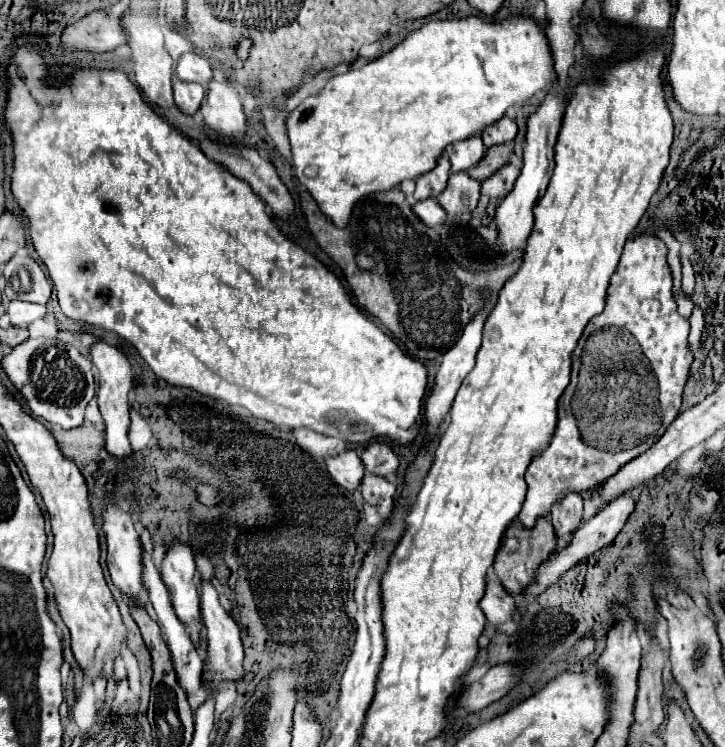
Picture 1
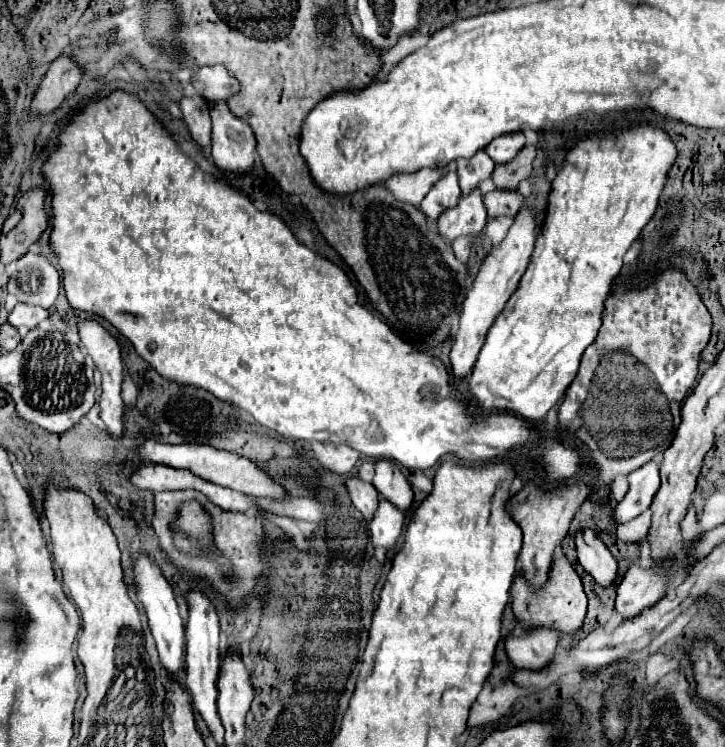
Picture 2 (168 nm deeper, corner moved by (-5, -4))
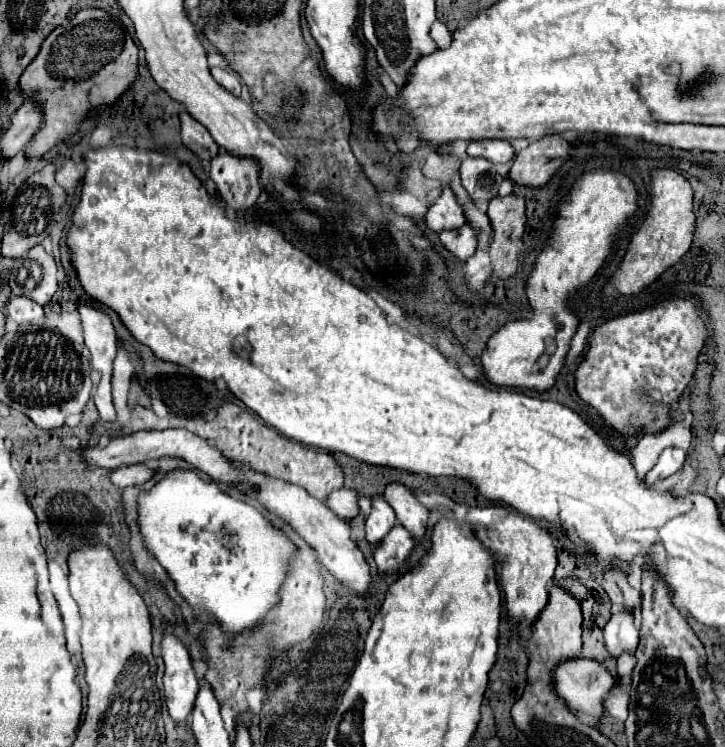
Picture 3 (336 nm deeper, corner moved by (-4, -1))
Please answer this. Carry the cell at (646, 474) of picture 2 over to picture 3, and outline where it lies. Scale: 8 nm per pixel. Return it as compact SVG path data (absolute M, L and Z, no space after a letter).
M666 448L666 450L660 454L656 466L646 474L648 486L652 486L654 482L658 482L658 480L662 480L662 478L668 478L668 476L676 474L676 472L684 466L686 458L688 458L686 450L682 450L682 448Z

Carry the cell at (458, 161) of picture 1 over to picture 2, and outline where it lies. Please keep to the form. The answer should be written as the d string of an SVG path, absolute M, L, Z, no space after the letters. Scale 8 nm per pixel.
M485 149L481 153L475 153L469 157L469 161L457 161L457 175L459 175L459 185L463 193L469 193L471 189L477 187L479 181L489 179L493 173L495 163L489 159Z

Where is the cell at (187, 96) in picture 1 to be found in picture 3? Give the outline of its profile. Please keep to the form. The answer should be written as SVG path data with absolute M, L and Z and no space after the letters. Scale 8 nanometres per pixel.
M186 110L180 112L180 134L184 146L204 160L212 160L220 150L216 142L212 142L208 130L204 130L204 126L200 126L200 122L196 122Z

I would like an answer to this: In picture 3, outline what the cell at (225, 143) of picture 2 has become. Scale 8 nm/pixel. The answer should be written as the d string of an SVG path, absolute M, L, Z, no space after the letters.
M218 154L212 160L210 178L226 208L240 212L256 204L262 192L256 168L254 160L234 158L232 154Z

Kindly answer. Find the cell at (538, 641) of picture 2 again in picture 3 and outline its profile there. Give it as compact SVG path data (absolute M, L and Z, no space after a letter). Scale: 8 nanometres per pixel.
M586 658L562 662L554 670L554 684L556 684L558 696L562 696L568 702L568 706L572 710L576 710L578 716L590 718L590 720L602 720L604 718L604 700L608 698L608 694L614 686L614 678L602 664L598 664L594 660L586 660Z

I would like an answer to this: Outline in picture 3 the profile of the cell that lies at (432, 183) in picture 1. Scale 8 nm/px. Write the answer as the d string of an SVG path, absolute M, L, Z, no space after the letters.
M444 186L442 196L430 206L426 212L426 226L440 234L442 230L458 230L460 226L466 224L462 206L456 202L456 196L448 186Z

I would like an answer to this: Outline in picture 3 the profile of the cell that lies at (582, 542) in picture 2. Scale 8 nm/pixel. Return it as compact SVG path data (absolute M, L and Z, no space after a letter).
M616 568L604 570L604 590L610 596L614 610L622 610L622 612L630 612L630 614L640 612L642 594L628 584L624 572L620 572Z

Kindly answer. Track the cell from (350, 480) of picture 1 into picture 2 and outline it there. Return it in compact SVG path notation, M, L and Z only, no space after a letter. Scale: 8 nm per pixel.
M351 477L347 479L345 483L347 491L349 491L349 497L353 501L353 505L365 515L365 517L373 517L375 509L377 509L377 501L379 501L379 493L377 489L363 481L363 479L357 479L357 477Z

